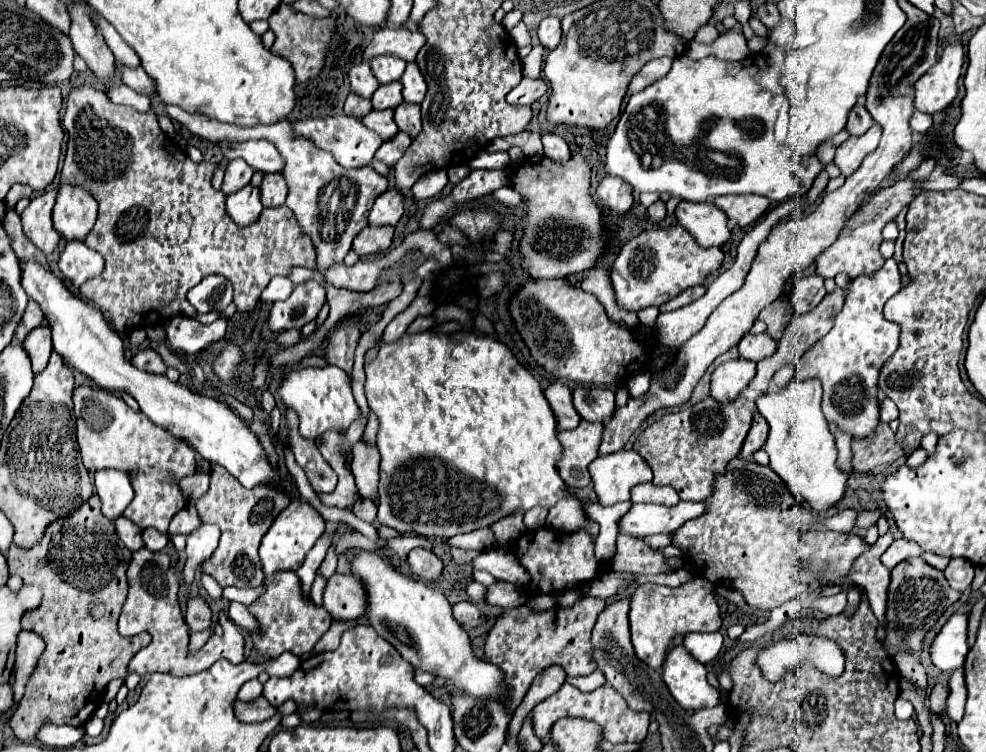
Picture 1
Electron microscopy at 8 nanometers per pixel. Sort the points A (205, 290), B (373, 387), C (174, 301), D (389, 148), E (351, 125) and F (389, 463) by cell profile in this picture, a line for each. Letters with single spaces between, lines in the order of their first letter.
A
B F
C
D
E

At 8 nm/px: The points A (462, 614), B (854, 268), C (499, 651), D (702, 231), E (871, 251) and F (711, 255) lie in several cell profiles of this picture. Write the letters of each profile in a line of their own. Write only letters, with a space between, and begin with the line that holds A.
A
B E
C
D
F

